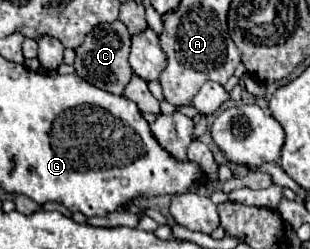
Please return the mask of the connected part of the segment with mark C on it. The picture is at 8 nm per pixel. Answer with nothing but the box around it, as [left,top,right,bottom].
[74,20,134,94]

